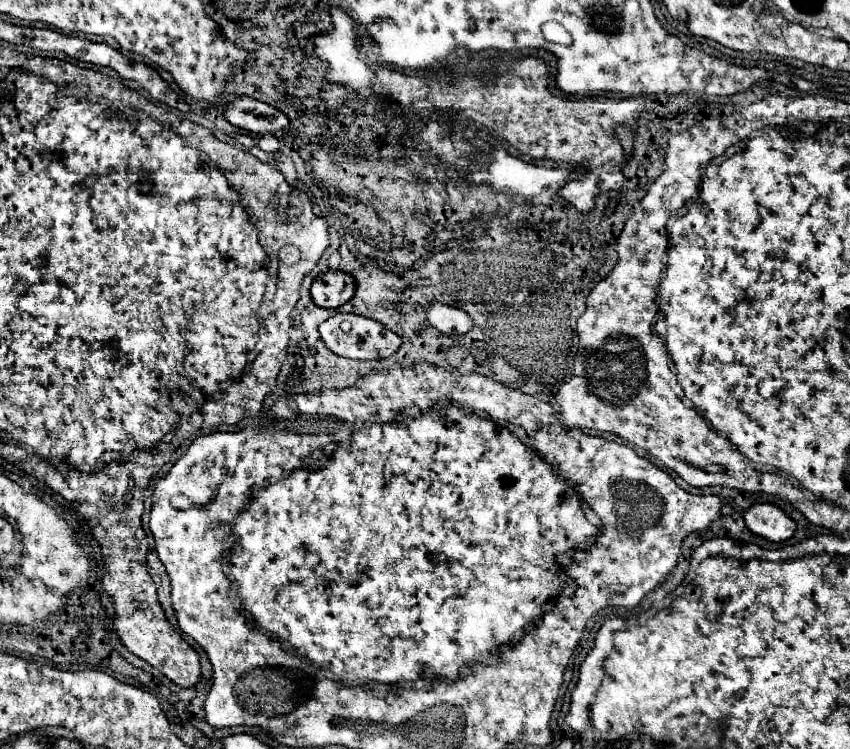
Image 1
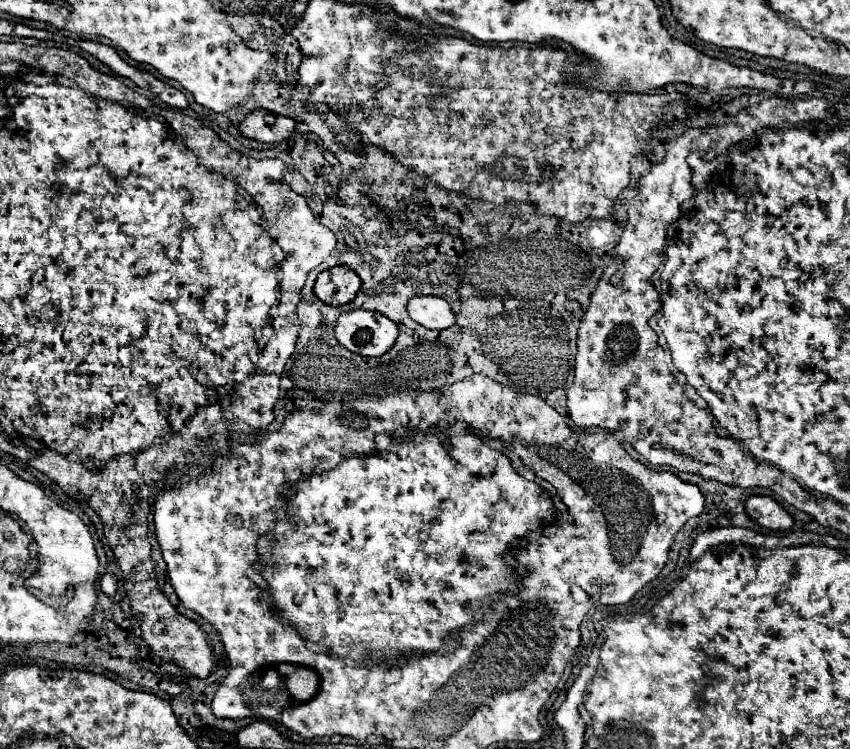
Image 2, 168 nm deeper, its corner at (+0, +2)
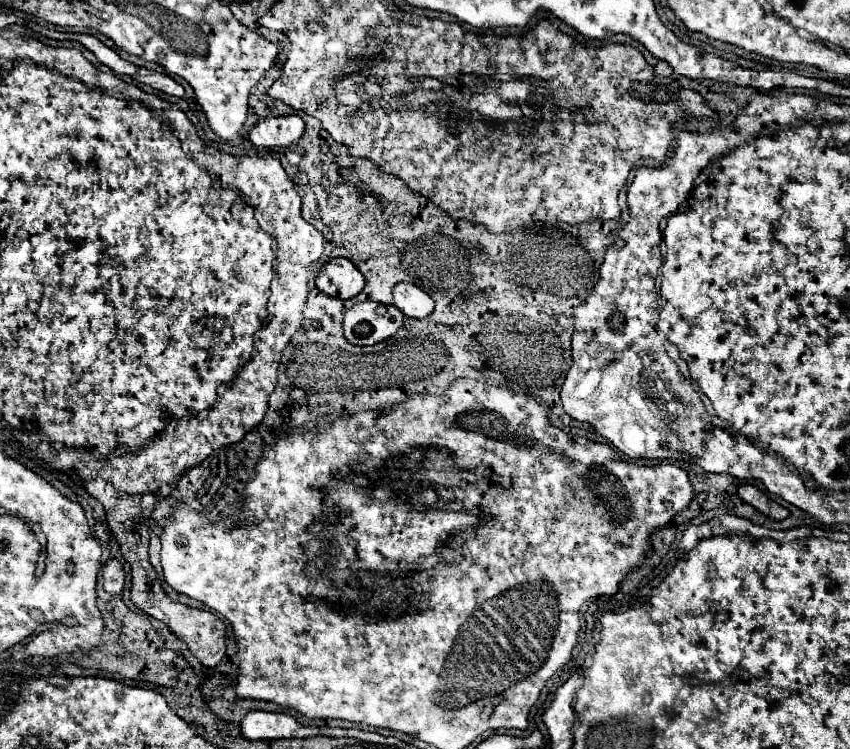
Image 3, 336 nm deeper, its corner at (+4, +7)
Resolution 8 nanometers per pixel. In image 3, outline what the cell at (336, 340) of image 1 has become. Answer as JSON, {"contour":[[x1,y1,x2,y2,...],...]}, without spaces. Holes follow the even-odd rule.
{"contour":[[360,302,344,314,344,336,350,344,372,346,398,332,404,314,394,304]]}

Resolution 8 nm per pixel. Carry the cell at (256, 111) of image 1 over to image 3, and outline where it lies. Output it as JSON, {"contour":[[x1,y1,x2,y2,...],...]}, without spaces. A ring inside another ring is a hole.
{"contour":[[292,114,280,118,262,118,258,124,252,126,248,138,256,146,278,148,278,146,290,146,298,142,302,132,304,132,304,120]]}

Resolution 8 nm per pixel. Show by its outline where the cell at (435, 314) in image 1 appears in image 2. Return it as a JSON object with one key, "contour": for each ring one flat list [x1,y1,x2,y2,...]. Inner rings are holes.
{"contour":[[424,295,424,297,412,297,408,303,408,315,424,325,426,329,448,329,456,323,456,317,448,305,446,299]]}

